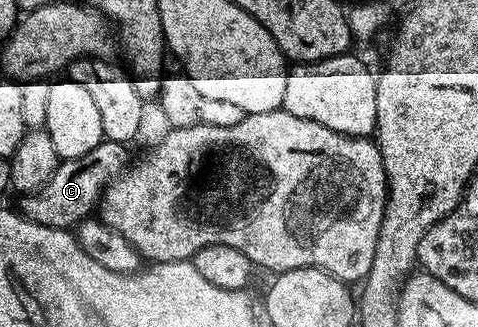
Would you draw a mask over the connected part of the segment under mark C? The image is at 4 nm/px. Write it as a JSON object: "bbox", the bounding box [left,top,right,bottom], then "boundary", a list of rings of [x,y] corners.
{"bbox":[18,140,128,231],"boundary":[[[104,140],[97,148],[93,148],[93,152],[85,152],[85,156],[62,159],[53,176],[49,176],[43,187],[18,199],[20,201],[18,209],[23,217],[33,224],[41,224],[54,230],[70,231],[82,220],[92,217],[100,198],[103,197],[103,189],[128,165],[127,150],[128,147],[122,142]]]}

